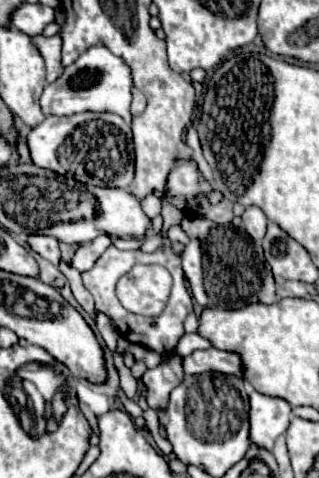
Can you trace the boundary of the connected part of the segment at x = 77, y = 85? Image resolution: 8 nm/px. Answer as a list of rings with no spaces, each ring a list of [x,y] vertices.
[[[94,45],[86,53],[82,53],[66,71],[50,85],[44,87],[40,97],[40,109],[44,115],[74,115],[82,111],[108,111],[124,117],[128,123],[130,101],[132,101],[132,79],[128,65],[110,53],[104,45]]]

